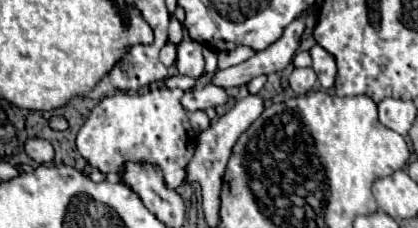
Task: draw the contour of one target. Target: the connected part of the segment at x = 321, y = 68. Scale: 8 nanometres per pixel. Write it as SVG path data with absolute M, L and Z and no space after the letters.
M315 44L311 50L309 50L311 58L313 58L313 70L319 78L319 84L329 90L335 82L335 74L337 74L337 68L335 68L335 60L329 52L325 52L319 44Z

